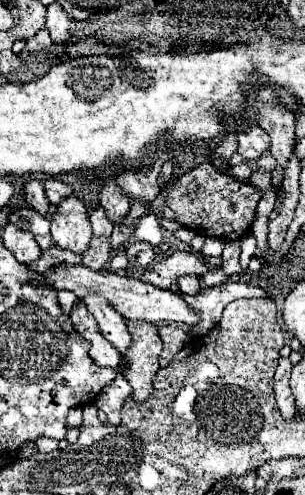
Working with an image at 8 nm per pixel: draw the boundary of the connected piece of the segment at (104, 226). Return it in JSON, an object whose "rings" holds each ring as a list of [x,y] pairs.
{"rings":[[[98,207],[92,215],[90,215],[90,221],[92,221],[92,229],[94,229],[94,235],[98,237],[108,237],[112,233],[112,221],[108,221],[106,213],[102,207]]]}

